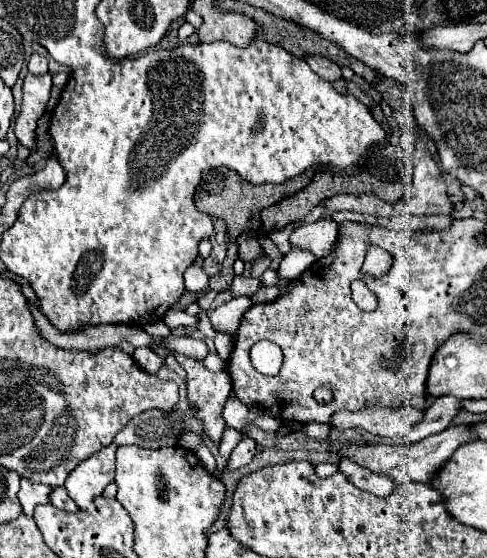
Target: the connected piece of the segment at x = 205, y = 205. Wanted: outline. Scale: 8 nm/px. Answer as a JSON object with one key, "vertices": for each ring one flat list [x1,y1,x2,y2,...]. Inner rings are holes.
{"vertices":[[216,168,216,170,208,170,202,174,202,182,196,188,196,208,200,212,206,212,210,216,222,218,228,224,228,232,232,242,236,240,236,236,240,232,246,232,246,228,252,232,260,232,262,228,262,220,260,220,260,212,268,206,274,206,276,202,280,202,282,198,288,198,292,194,296,194,298,190,302,190,314,176,316,168,308,168,308,172,302,172,300,176,286,180,284,184,250,184,244,178,240,178,240,174,236,170,230,168]]}

